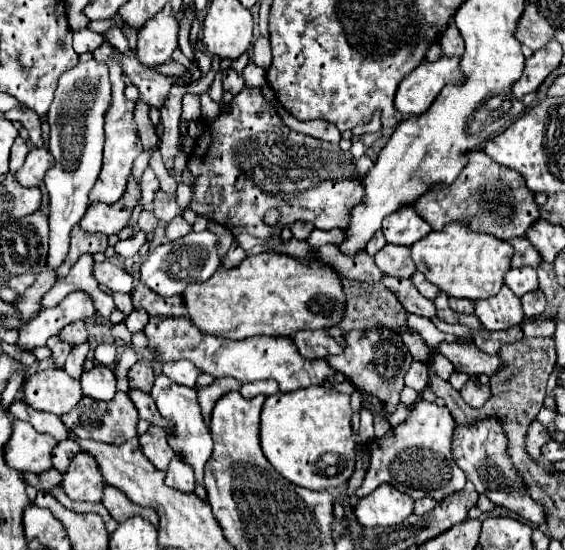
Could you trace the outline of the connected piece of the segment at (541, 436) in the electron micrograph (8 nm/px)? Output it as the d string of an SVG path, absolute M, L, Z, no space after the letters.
M533 421L533 423L529 425L529 429L527 429L527 435L525 435L525 451L527 451L527 455L529 455L531 459L539 459L539 457L541 457L541 447L543 447L547 441L549 441L547 429L545 429L541 423Z

